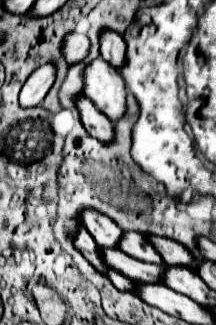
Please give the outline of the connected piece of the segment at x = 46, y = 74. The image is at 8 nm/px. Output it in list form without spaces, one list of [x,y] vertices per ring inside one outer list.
[[[42,65],[38,67],[24,83],[22,91],[20,91],[20,107],[24,109],[30,109],[30,107],[36,107],[40,105],[40,101],[46,97],[48,89],[52,87],[54,83],[54,77],[56,77],[56,71],[54,71],[54,65]]]

